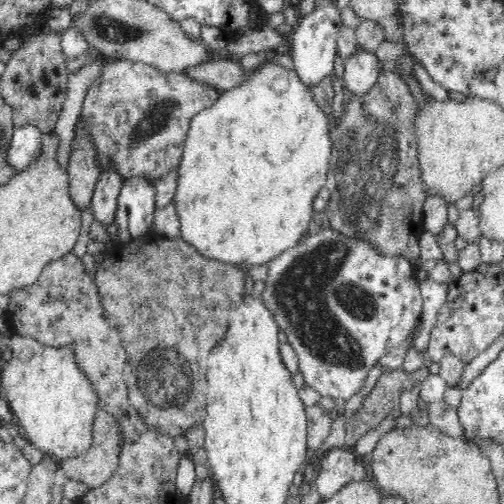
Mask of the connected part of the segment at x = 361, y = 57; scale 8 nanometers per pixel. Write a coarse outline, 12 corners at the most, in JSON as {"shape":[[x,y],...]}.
{"shape":[[363,49],[346,62],[342,84],[364,95],[386,67]]}

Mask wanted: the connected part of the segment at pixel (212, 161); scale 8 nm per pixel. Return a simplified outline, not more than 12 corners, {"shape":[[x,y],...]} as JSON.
{"shape":[[294,68],[195,114],[181,236],[263,264],[296,246],[332,158]]}

